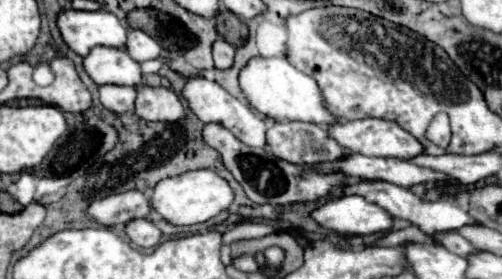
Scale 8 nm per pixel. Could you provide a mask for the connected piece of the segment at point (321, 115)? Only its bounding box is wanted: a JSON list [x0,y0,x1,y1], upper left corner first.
[240,57,338,125]

